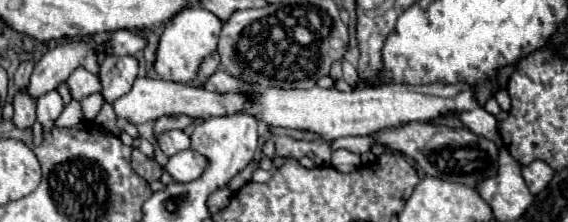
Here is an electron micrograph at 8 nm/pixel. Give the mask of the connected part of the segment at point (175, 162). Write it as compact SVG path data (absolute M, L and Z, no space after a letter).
M183 150L169 158L165 170L177 180L177 182L193 182L197 180L205 168L209 166L209 160L195 150Z

